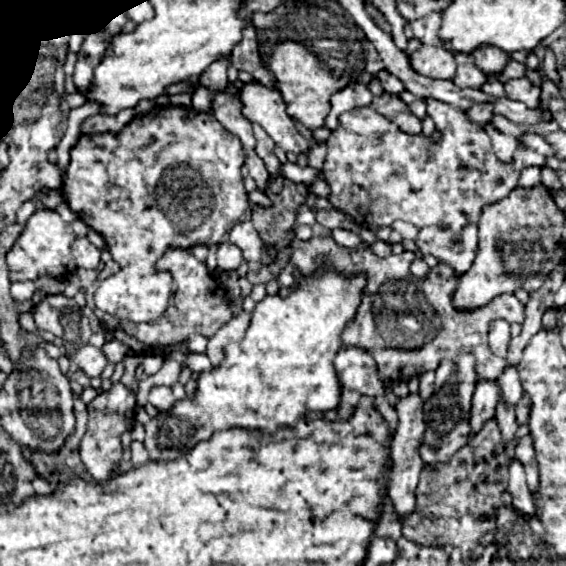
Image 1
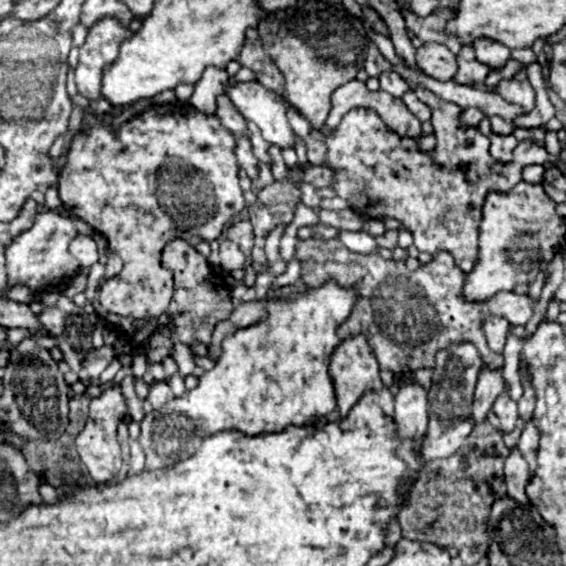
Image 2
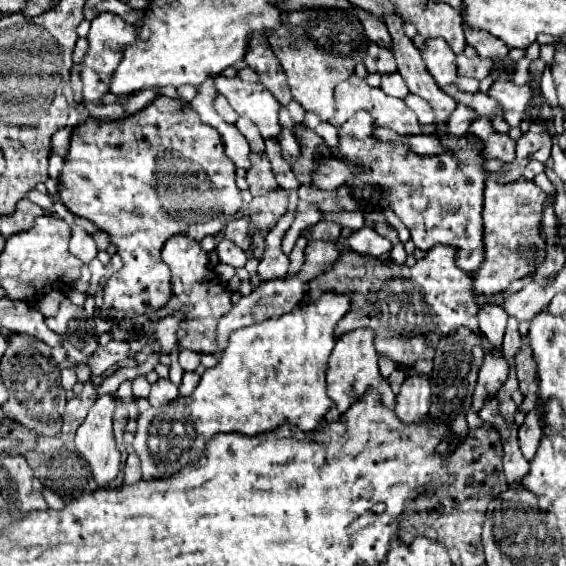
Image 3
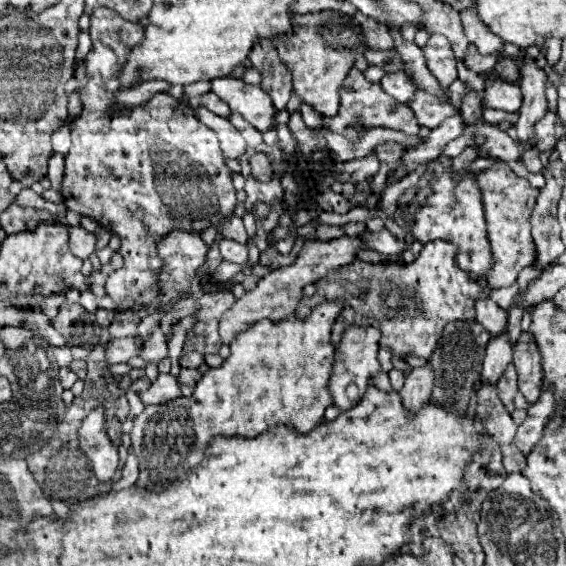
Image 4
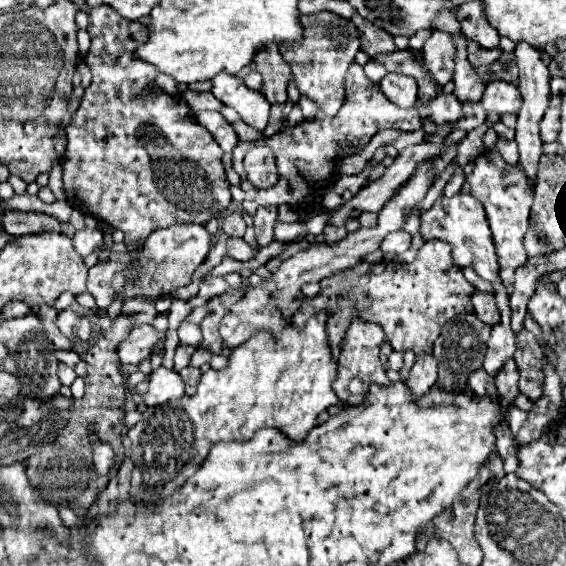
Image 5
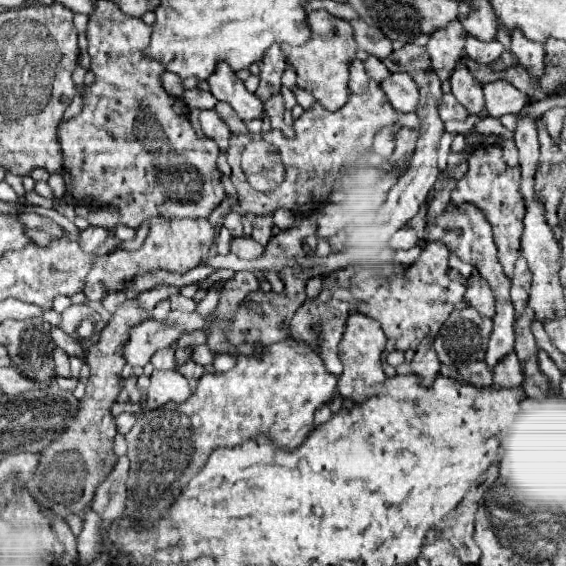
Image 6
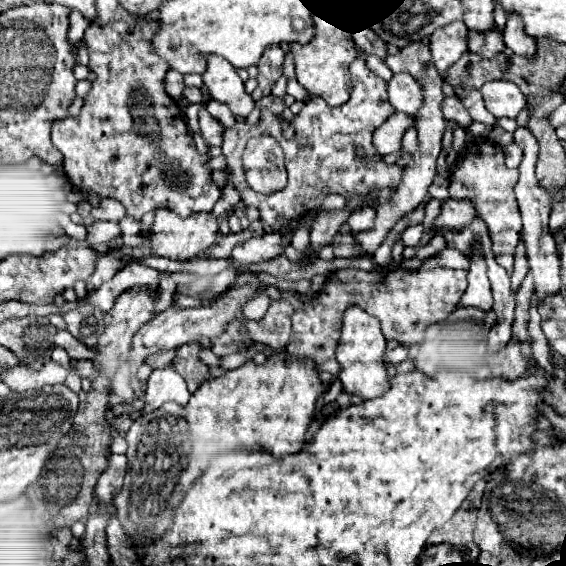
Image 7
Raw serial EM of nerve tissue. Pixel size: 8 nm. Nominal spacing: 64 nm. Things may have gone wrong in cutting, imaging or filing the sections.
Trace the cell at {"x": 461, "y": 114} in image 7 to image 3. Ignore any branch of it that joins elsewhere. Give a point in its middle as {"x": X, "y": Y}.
{"x": 424, "y": 111}

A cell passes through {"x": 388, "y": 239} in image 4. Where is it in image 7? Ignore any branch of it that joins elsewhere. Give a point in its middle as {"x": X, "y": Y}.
{"x": 413, "y": 236}

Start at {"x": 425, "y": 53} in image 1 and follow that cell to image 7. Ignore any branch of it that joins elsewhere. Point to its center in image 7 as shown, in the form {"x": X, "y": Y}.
{"x": 450, "y": 42}

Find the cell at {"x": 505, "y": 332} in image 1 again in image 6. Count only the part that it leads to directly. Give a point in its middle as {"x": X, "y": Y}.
{"x": 479, "y": 295}

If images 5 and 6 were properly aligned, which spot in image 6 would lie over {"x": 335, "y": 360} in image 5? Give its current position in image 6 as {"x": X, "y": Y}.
{"x": 335, "y": 360}

